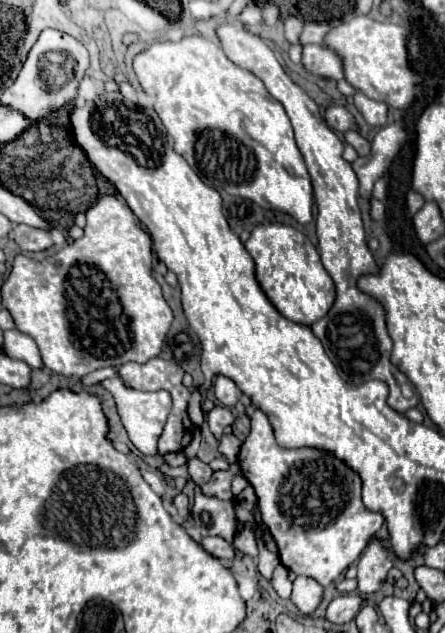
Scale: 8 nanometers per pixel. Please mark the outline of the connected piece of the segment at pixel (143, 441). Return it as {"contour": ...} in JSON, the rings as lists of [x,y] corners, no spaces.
{"contour":[[[108,378],[102,382],[102,386],[106,390],[112,392],[114,400],[118,402],[118,414],[120,414],[120,420],[132,440],[132,444],[142,452],[142,454],[152,454],[156,456],[156,442],[162,434],[162,426],[170,414],[170,408],[172,408],[172,398],[170,398],[170,392],[166,390],[156,390],[156,392],[138,392],[138,390],[132,390],[132,388],[126,388],[122,386],[120,378]]]}

